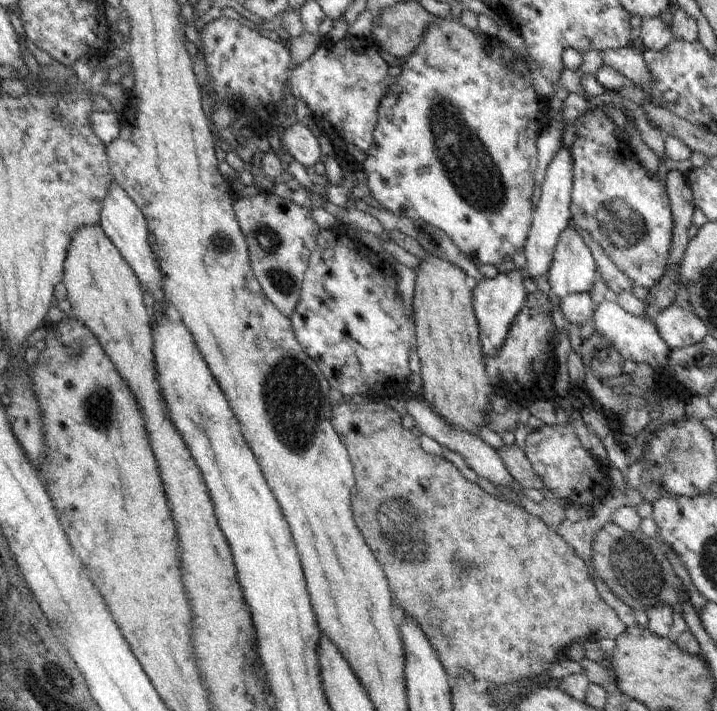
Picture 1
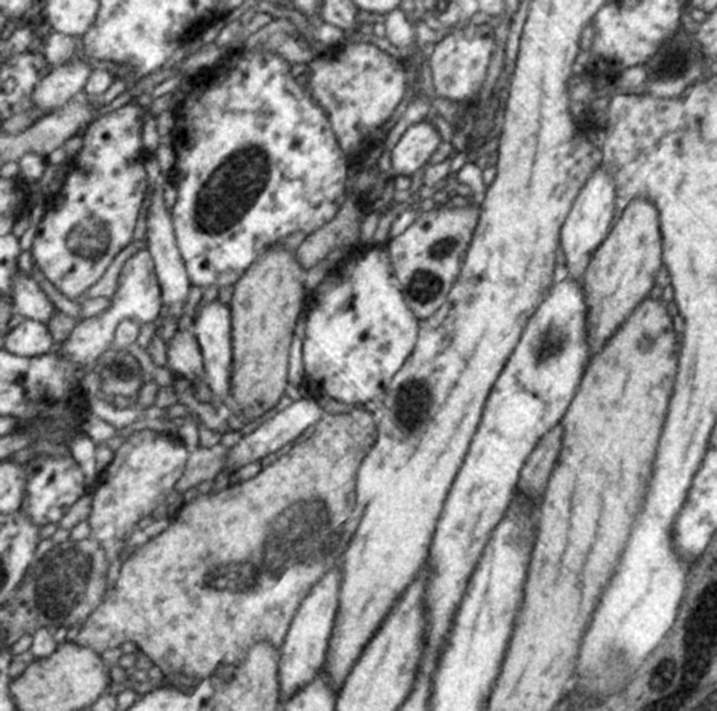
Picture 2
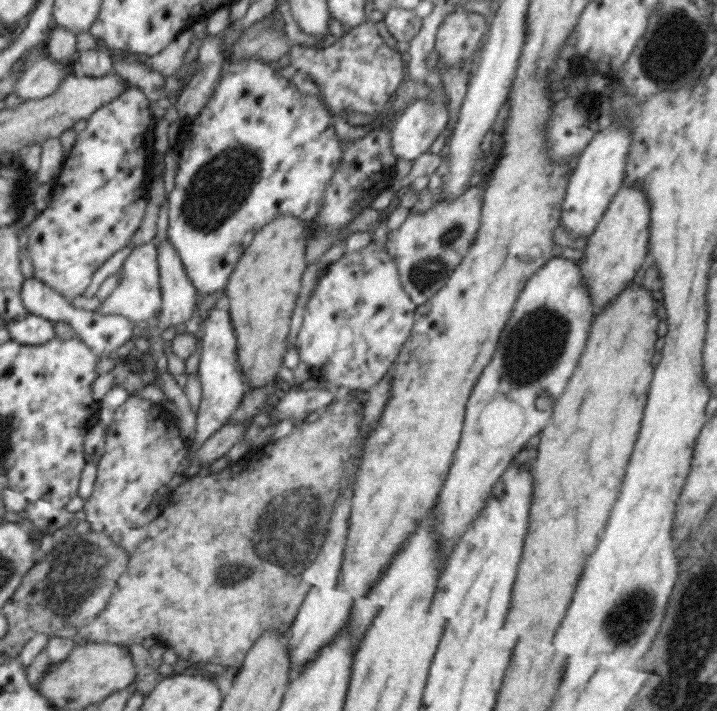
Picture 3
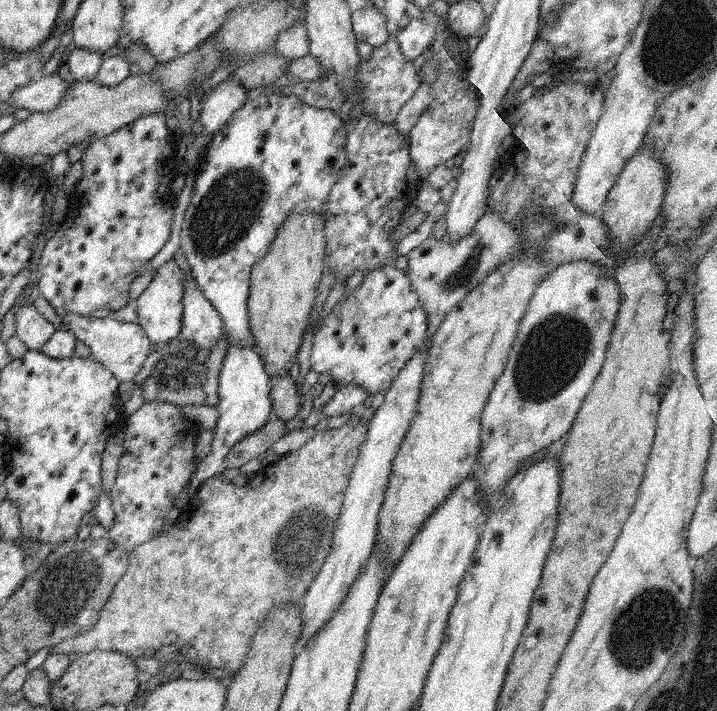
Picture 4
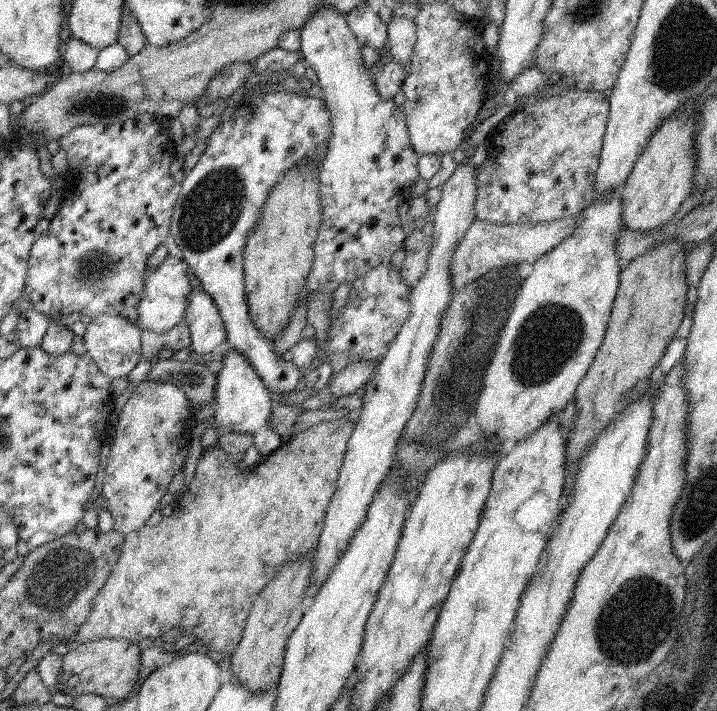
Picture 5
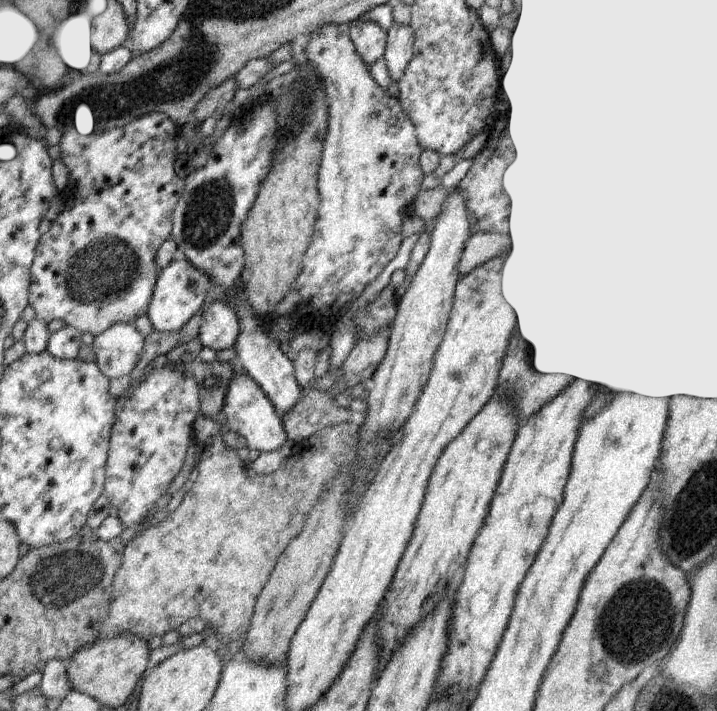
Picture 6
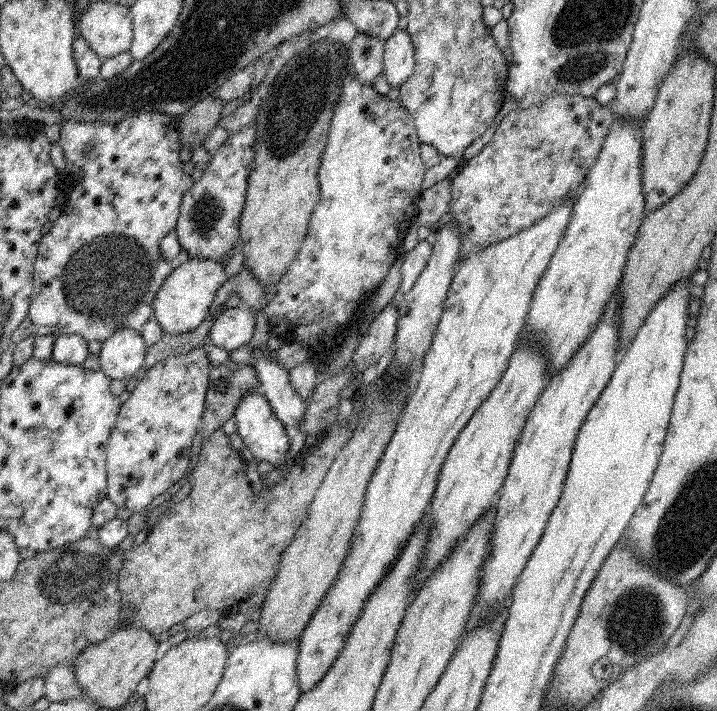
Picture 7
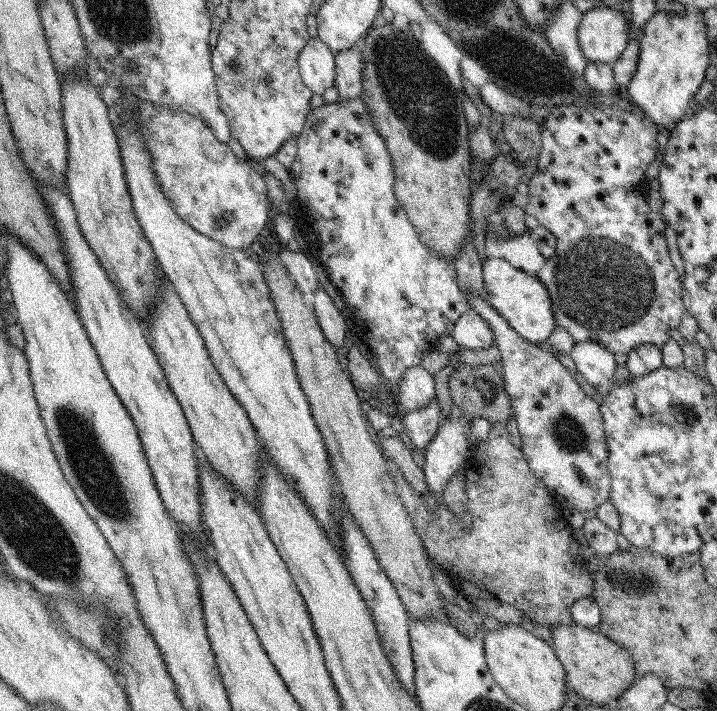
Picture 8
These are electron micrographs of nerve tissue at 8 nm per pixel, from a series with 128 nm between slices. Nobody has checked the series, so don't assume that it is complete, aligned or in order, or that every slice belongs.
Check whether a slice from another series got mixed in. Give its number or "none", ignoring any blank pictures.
none

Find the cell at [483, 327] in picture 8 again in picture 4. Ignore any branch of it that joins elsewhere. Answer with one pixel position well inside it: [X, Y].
[202, 326]

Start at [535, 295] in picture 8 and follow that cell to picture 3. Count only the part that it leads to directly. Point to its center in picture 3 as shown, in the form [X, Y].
[139, 296]

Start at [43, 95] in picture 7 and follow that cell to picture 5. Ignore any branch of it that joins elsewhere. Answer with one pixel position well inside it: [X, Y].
[23, 15]

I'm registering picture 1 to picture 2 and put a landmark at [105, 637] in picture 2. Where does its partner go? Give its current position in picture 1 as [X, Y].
[603, 628]

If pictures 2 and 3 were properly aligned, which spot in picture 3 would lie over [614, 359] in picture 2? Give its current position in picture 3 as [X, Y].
[597, 366]

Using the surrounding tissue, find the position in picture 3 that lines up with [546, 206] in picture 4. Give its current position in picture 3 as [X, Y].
[530, 194]

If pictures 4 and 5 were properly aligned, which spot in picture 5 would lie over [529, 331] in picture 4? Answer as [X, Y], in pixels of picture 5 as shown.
[522, 321]

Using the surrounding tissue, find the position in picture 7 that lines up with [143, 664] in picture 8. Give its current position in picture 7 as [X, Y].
[573, 664]

